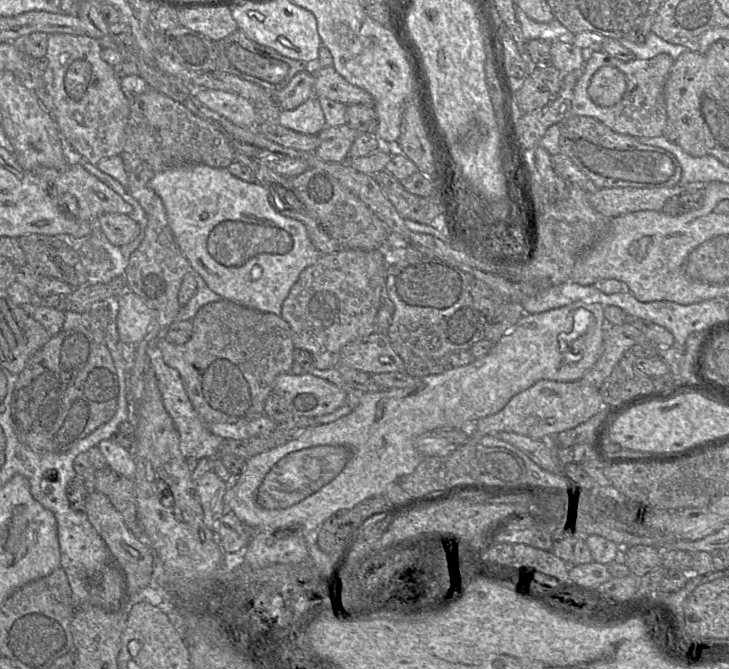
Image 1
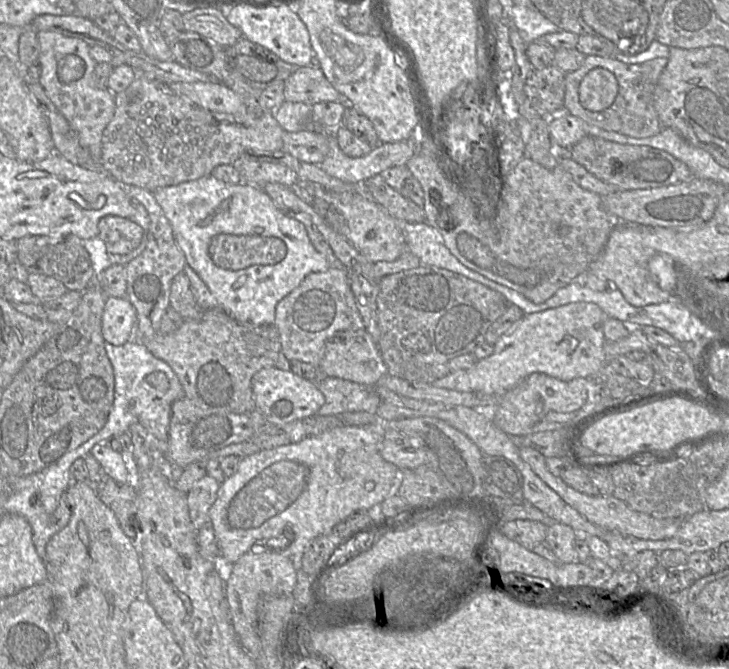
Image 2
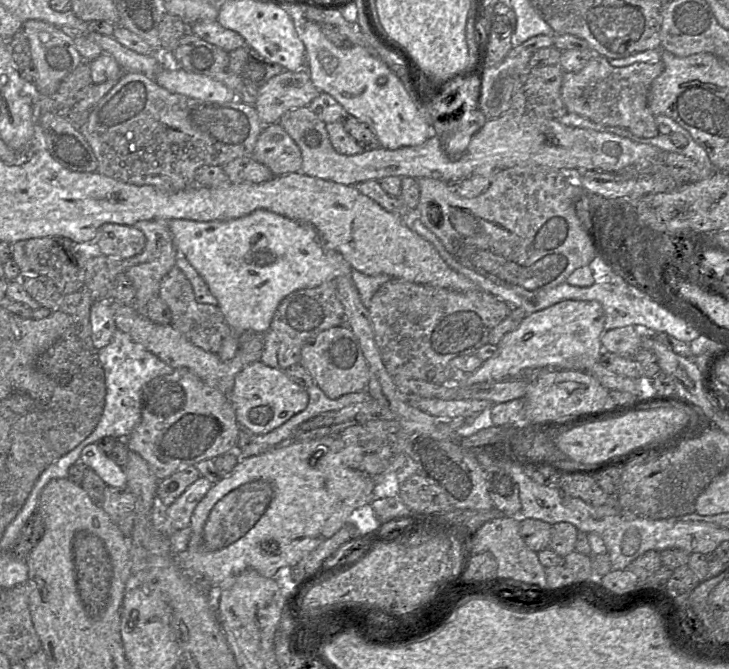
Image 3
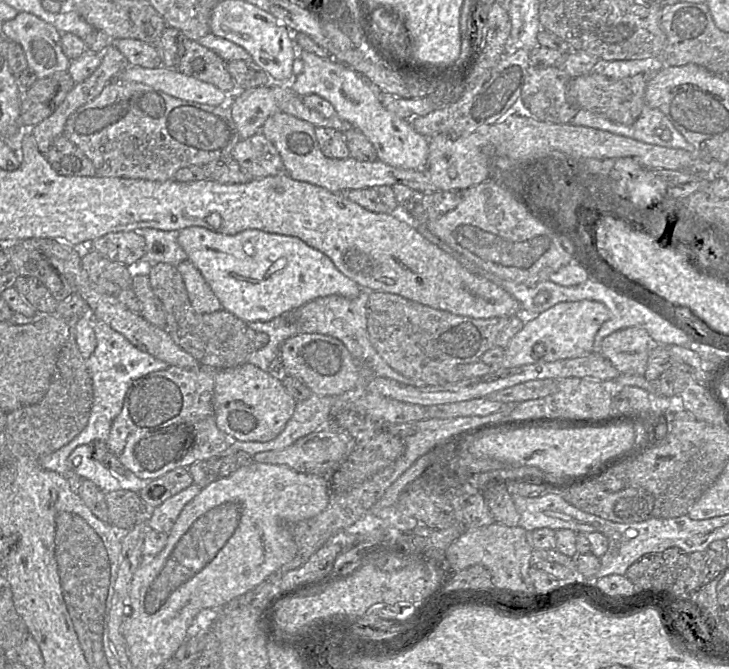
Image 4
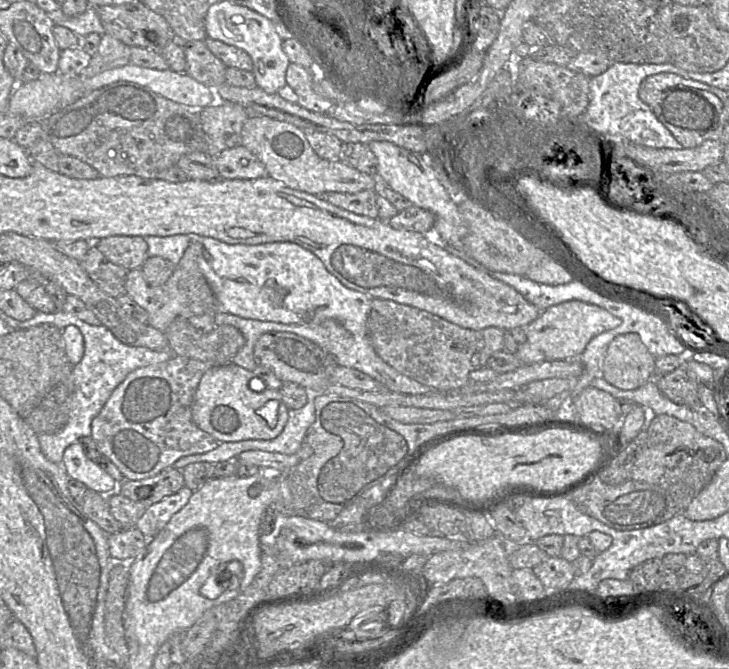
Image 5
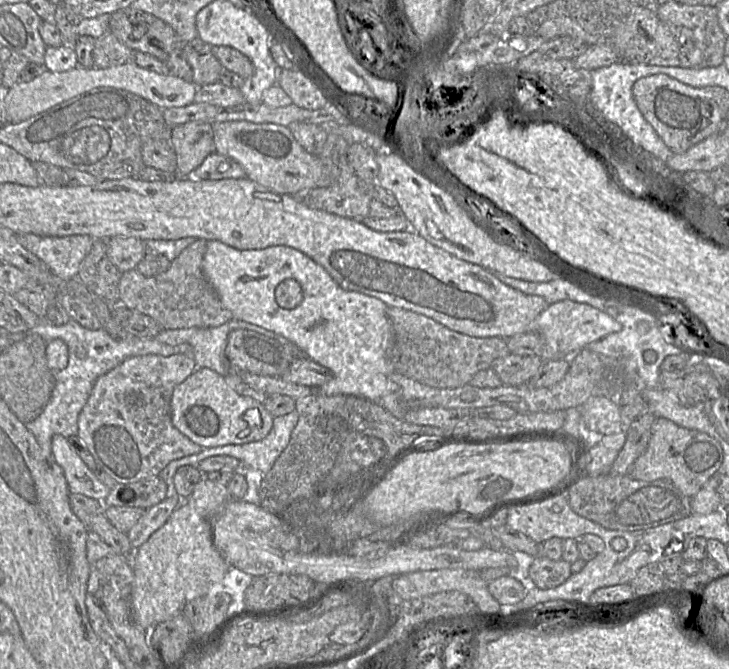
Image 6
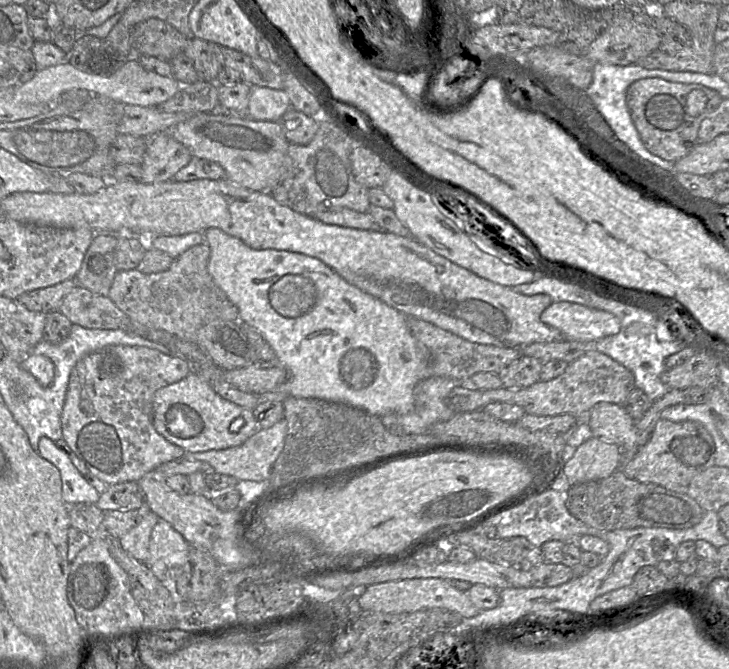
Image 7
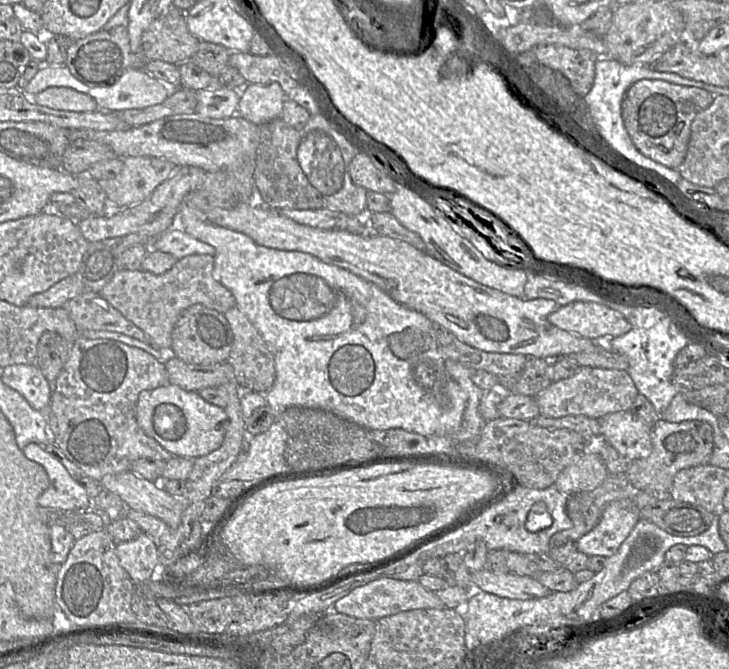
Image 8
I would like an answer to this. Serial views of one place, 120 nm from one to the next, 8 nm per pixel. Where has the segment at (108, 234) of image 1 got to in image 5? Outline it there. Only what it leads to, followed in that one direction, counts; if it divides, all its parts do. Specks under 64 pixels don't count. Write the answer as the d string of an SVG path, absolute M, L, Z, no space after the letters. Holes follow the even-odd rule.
M112 236L92 242L113 264L131 271L140 269L148 258L148 245L143 237Z

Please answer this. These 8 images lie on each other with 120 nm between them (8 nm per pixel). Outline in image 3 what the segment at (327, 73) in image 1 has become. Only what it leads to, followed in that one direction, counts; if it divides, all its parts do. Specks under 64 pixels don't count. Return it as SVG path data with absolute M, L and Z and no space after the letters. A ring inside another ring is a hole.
M307 70L284 71L258 89L254 108L260 121L270 125L292 109L307 107L320 94Z

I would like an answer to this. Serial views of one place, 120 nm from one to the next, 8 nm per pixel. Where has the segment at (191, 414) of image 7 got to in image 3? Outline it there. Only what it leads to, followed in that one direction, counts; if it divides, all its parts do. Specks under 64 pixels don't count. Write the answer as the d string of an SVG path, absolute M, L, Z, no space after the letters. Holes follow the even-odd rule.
M260 361L251 363L237 374L228 397L240 428L253 434L275 430L304 410L309 402L307 390L293 382L284 370L271 368Z

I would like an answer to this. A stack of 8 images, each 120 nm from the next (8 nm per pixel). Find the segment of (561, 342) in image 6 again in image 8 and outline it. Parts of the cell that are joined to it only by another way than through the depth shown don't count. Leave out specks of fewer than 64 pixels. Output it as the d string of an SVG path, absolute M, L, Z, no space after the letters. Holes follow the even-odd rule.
M574 301L559 306L548 315L548 321L560 329L597 342L631 330L631 324L620 312L590 301Z

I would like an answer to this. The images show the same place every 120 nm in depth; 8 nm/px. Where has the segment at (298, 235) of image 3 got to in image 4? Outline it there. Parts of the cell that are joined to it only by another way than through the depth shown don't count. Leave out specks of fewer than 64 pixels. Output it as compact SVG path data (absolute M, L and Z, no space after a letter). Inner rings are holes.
M188 227L178 232L178 243L202 274L222 304L222 309L244 322L266 322L299 308L317 298L339 295L356 298L361 288L341 273L332 260L297 237L250 229L235 235L220 234L203 227Z

